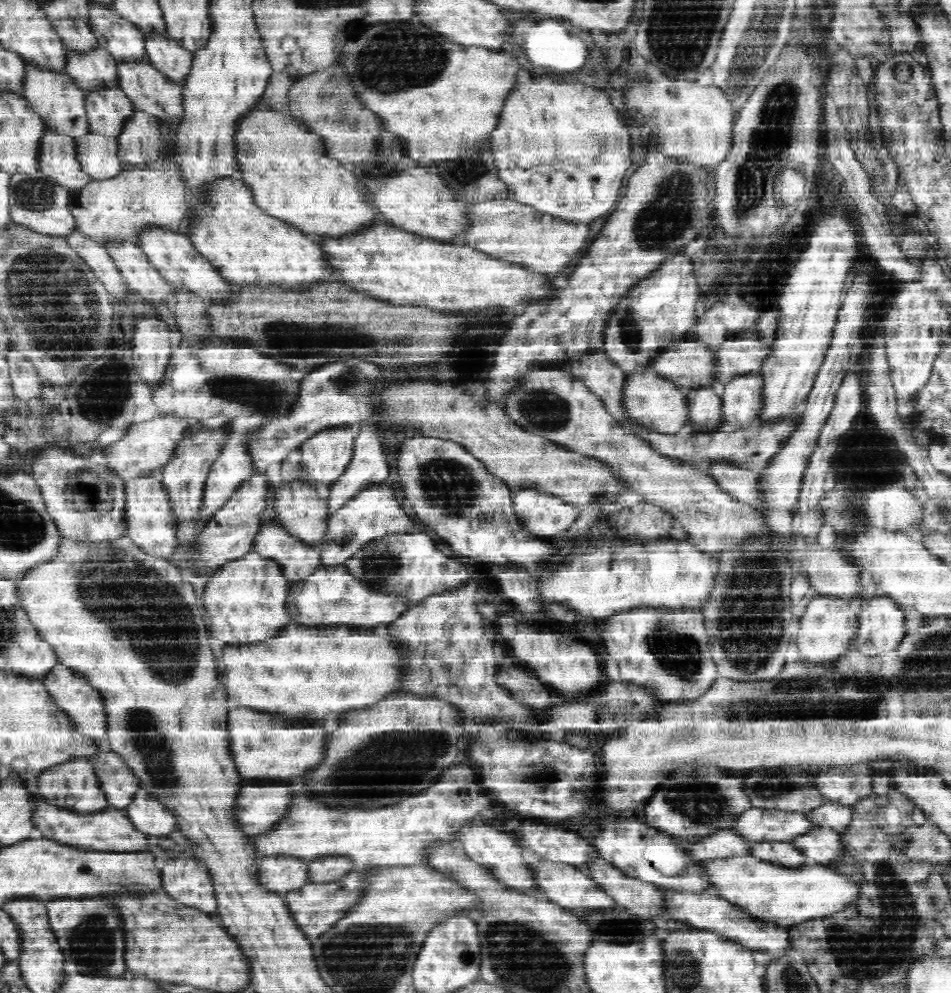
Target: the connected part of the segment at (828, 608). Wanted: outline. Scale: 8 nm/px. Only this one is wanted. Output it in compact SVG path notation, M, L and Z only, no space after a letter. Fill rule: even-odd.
M818 596L808 604L808 610L802 616L799 630L796 630L802 656L810 662L824 662L843 657L850 653L850 644L860 630L860 614L856 605L841 596Z

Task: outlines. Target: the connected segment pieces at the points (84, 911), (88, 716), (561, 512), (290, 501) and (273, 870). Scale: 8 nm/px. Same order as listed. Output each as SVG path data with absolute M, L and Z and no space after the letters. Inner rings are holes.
M101 895L98 898L56 897L45 902L48 918L52 924L56 938L60 940L60 947L64 948L66 960L78 964L79 972L88 976L120 976L126 972L126 938L128 937L124 915L120 903L114 895Z
M64 663L56 666L56 672L52 672L52 676L48 676L48 680L43 682L48 691L56 698L56 703L60 700L60 707L70 713L76 724L80 724L78 731L86 733L91 737L96 737L96 742L100 742L108 732L108 713L106 712L106 701L102 691L92 683L92 680L84 676L84 673L76 672L70 666Z
M525 488L514 492L514 507L522 523L536 535L564 534L580 516L581 507L564 501L561 496Z
M303 477L292 481L284 481L280 488L274 489L274 491L276 492L274 510L288 534L300 539L307 545L321 547L326 539L326 534L328 534L328 522L331 518L328 499L322 498L315 485L305 481Z
M272 854L259 859L260 879L266 887L286 894L309 881L309 860L292 854Z

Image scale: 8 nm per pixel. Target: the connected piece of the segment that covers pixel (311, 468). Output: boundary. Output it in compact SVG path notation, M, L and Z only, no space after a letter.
M360 425L334 427L318 432L300 446L302 475L312 476L318 482L336 482L350 464L358 439Z

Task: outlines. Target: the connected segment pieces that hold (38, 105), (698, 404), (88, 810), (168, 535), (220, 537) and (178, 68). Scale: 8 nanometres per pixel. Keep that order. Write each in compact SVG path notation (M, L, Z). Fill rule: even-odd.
M30 68L21 96L28 101L34 112L42 116L50 131L62 136L71 136L75 140L92 133L90 121L88 121L87 93L67 72L57 74L57 72Z
M703 387L690 394L690 412L691 422L699 423L702 432L725 428L724 397L714 393L712 387Z
M72 760L72 762L66 762L66 764L55 768L56 770L45 771L38 778L37 793L41 802L60 806L60 808L76 815L98 814L98 812L104 812L108 808L107 793L103 790L103 782L96 774L96 767L94 767L93 762Z
M155 475L148 478L126 481L126 512L128 512L128 537L130 537L138 546L143 548L146 554L161 557L162 559L171 559L171 556L180 551L178 537L176 537L177 528L175 525L175 516L173 515L167 492L160 481L160 476Z
M255 470L246 480L243 480L224 506L208 520L202 536L198 538L200 554L196 556L196 559L200 561L200 564L194 564L196 565L193 569L195 574L214 576L224 564L244 558L254 551L256 536L263 528L262 514L268 510L268 492L271 490L272 486L265 470Z
M153 34L146 36L146 51L148 51L148 63L173 81L182 85L186 82L194 64L192 51L182 48L174 39Z

